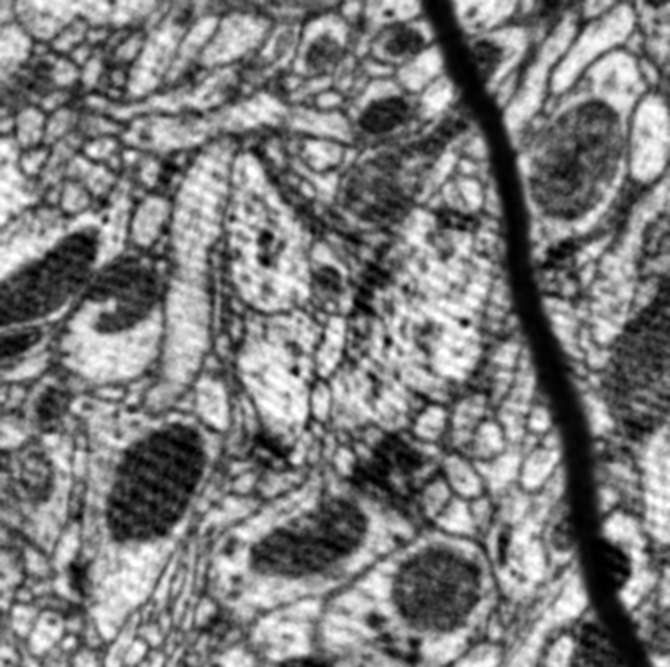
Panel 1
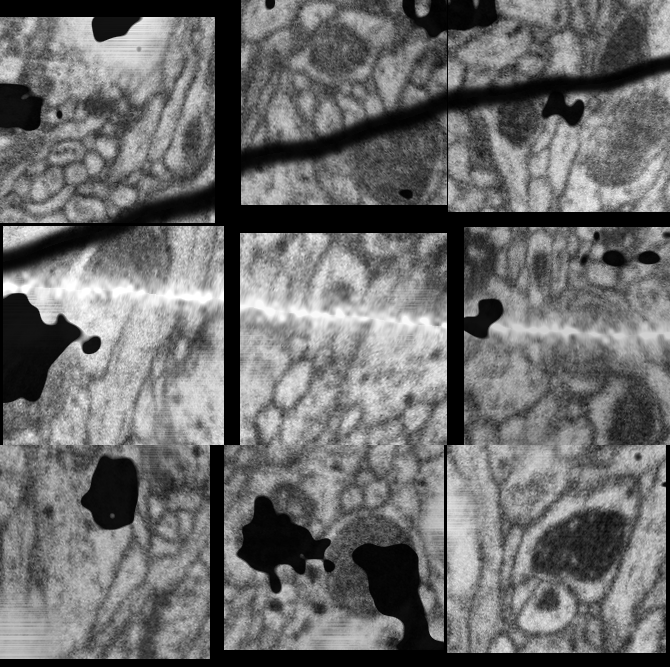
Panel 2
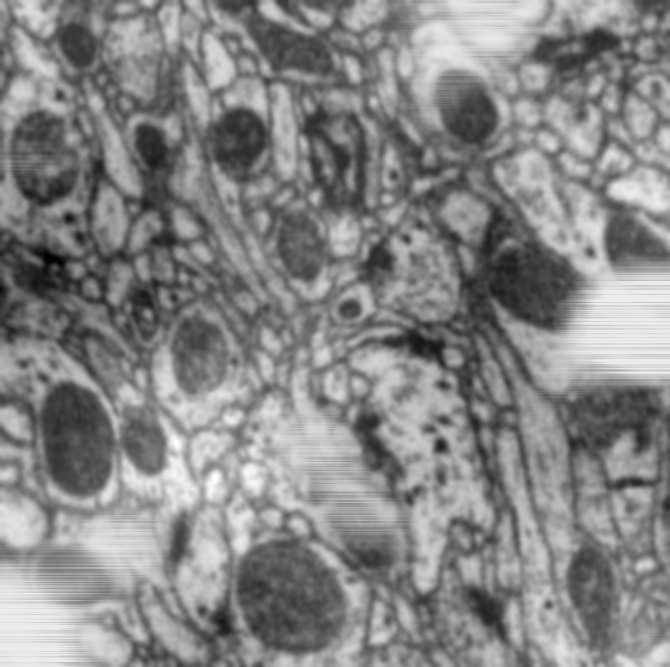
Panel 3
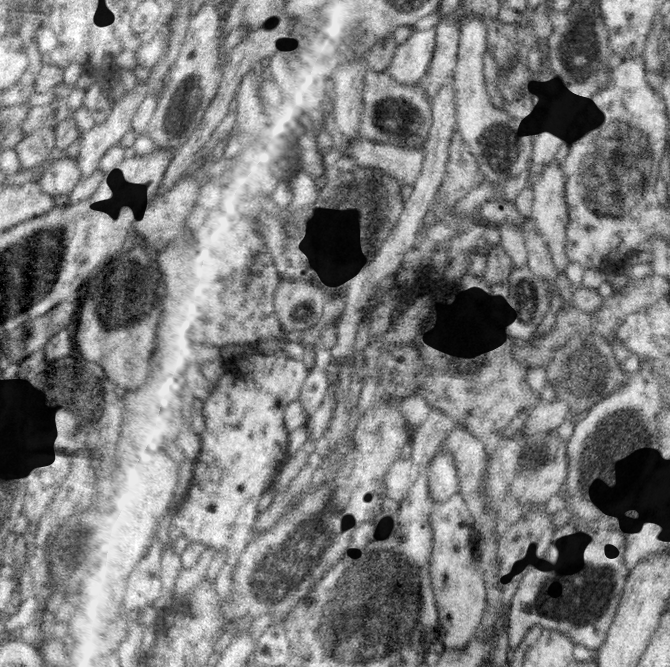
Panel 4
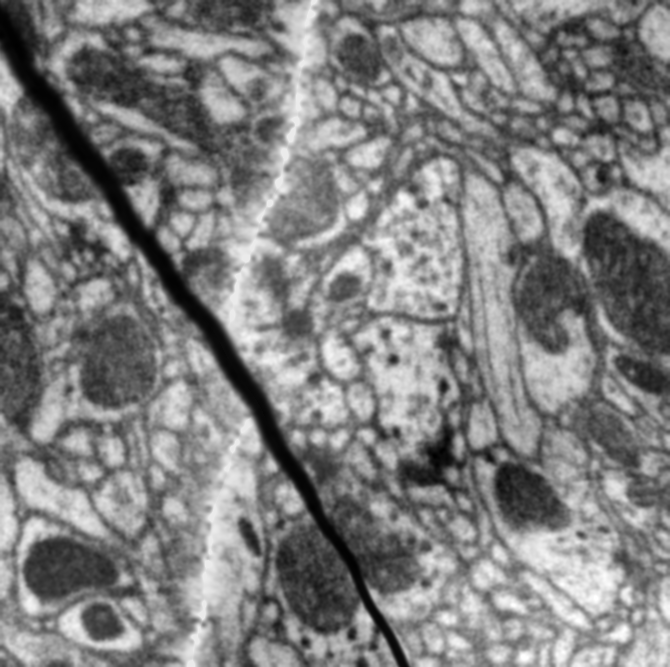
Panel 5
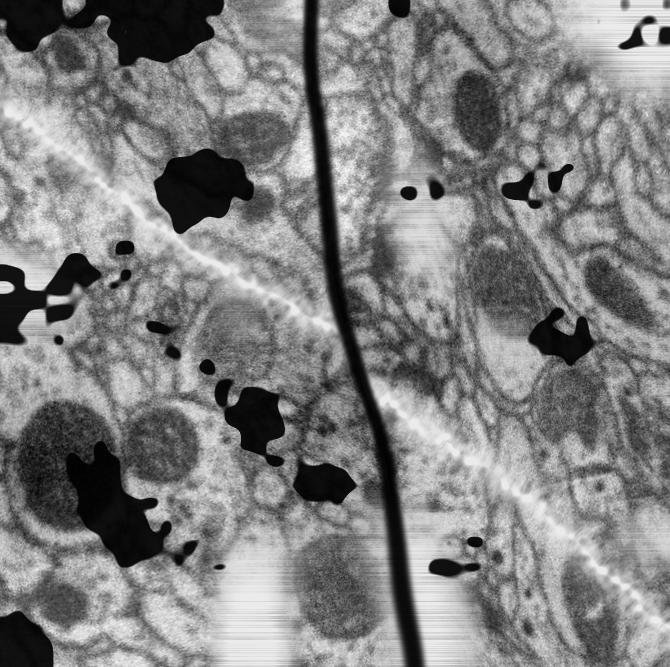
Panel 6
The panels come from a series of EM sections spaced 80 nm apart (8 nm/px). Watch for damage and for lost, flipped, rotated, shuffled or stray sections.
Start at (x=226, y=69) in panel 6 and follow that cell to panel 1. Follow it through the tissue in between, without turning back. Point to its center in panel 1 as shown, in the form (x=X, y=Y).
(x=426, y=64)

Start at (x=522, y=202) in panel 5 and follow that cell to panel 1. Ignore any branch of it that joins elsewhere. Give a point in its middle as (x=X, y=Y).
(x=149, y=216)

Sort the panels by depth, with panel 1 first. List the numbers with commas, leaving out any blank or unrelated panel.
1, 5, 2, 4, 3, 6

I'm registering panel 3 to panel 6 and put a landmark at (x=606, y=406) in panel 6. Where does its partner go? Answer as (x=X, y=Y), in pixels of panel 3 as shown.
(x=655, y=419)

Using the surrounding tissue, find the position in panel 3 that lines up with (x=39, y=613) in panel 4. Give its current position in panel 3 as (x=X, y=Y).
(x=616, y=649)

